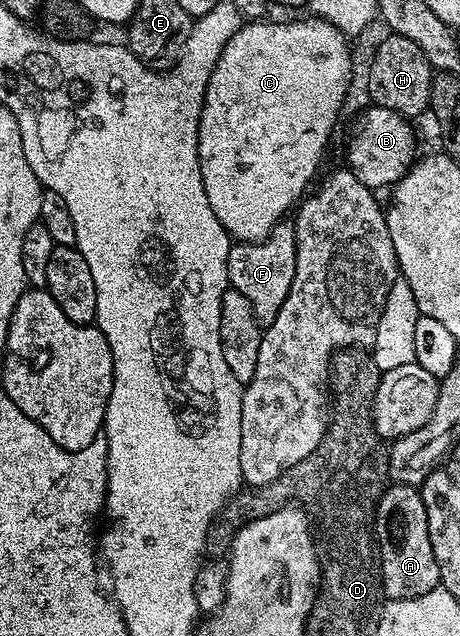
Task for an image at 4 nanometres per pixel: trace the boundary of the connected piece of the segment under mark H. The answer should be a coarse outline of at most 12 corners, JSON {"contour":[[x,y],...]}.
{"contour":[[387,34],[367,92],[376,108],[426,113],[431,63],[421,46]]}

